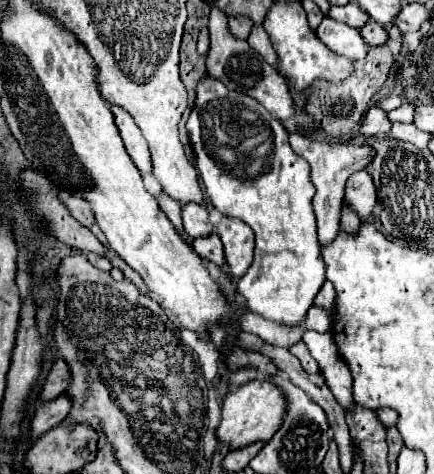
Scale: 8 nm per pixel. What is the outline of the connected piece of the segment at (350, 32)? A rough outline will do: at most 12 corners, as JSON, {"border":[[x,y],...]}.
{"border":[[327,16],[317,36],[349,60],[367,54],[357,28]]}

